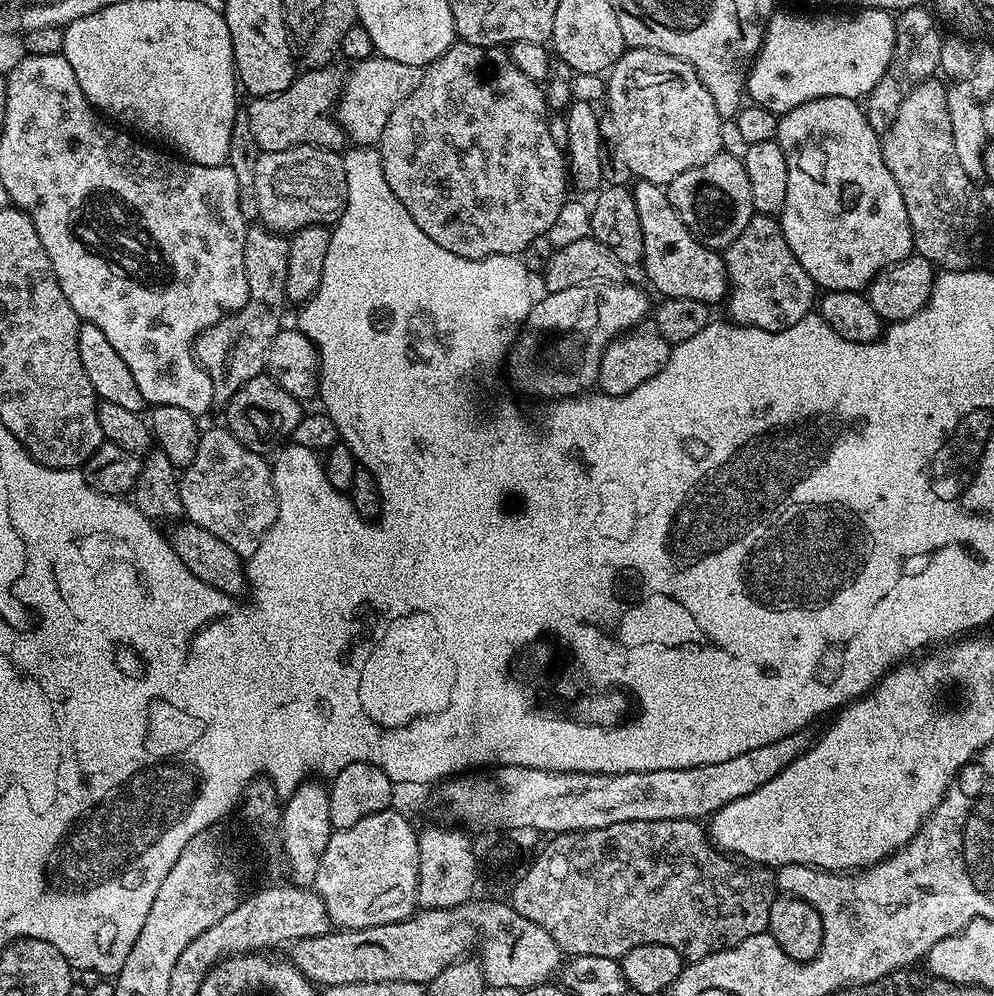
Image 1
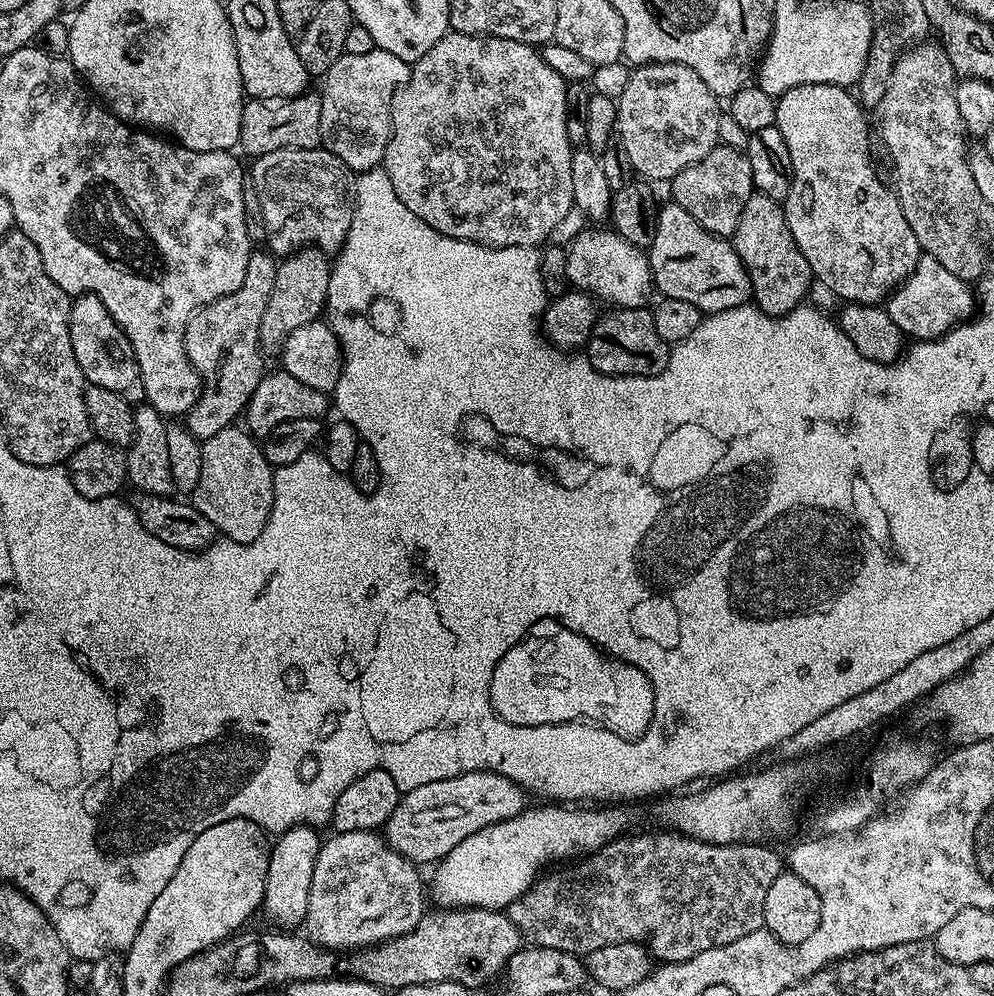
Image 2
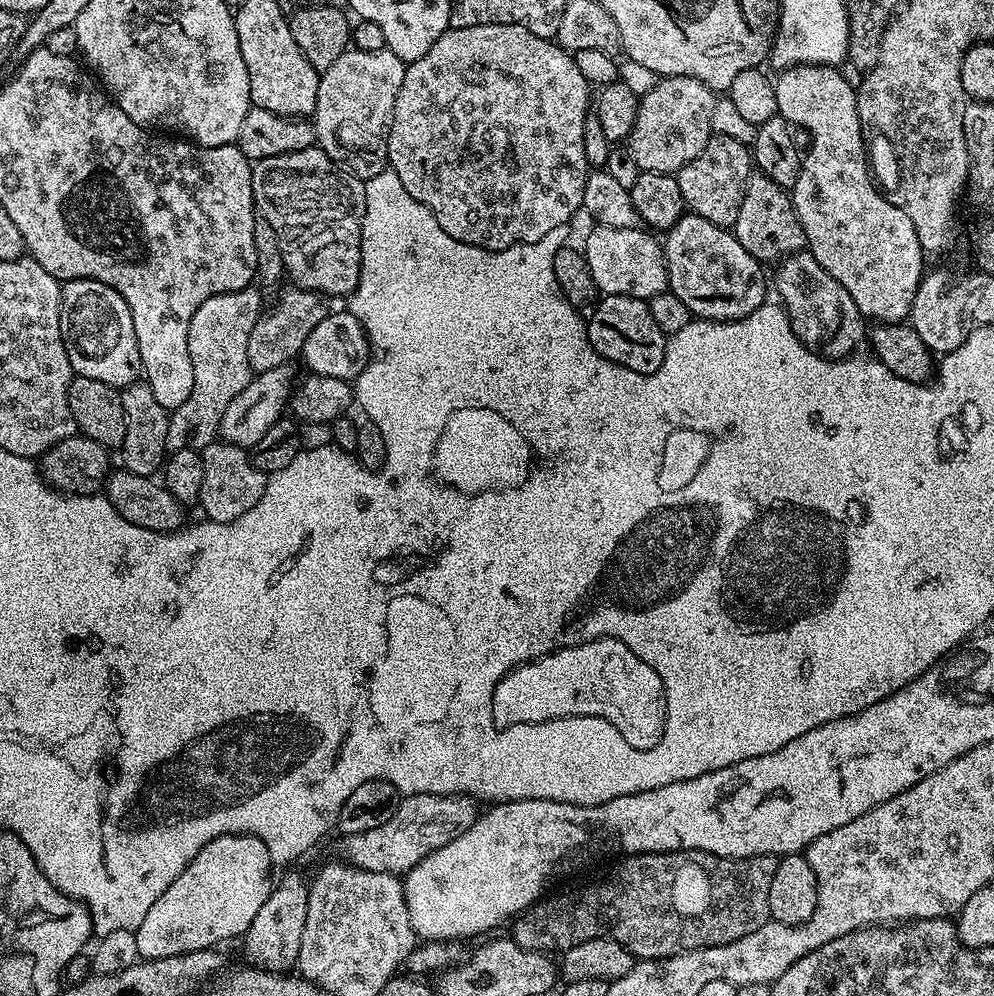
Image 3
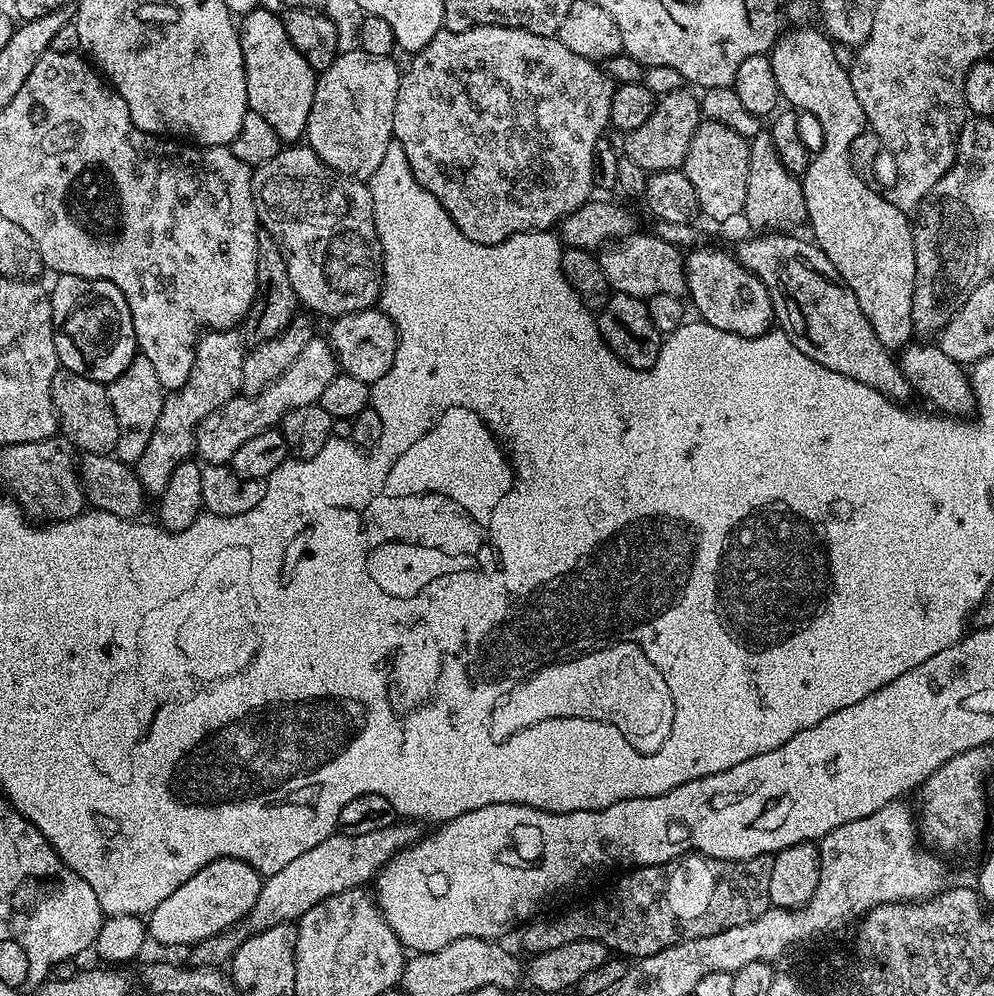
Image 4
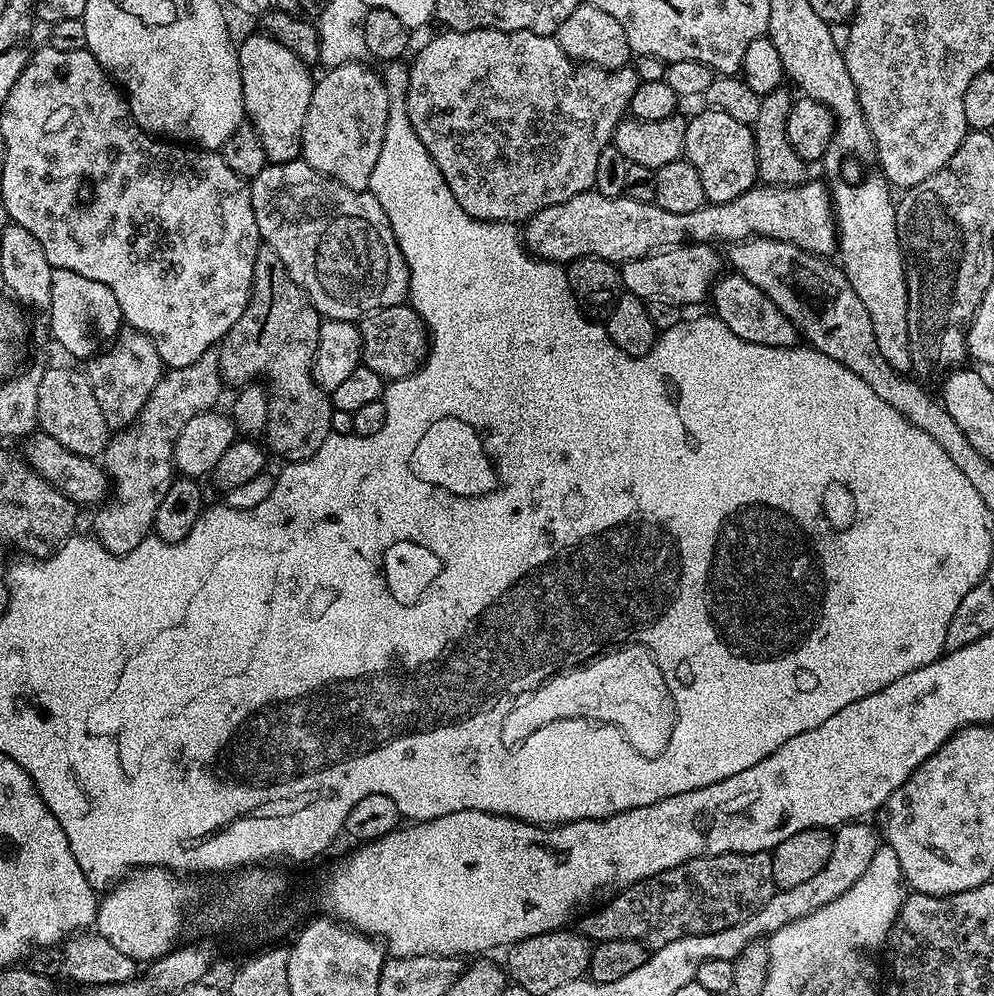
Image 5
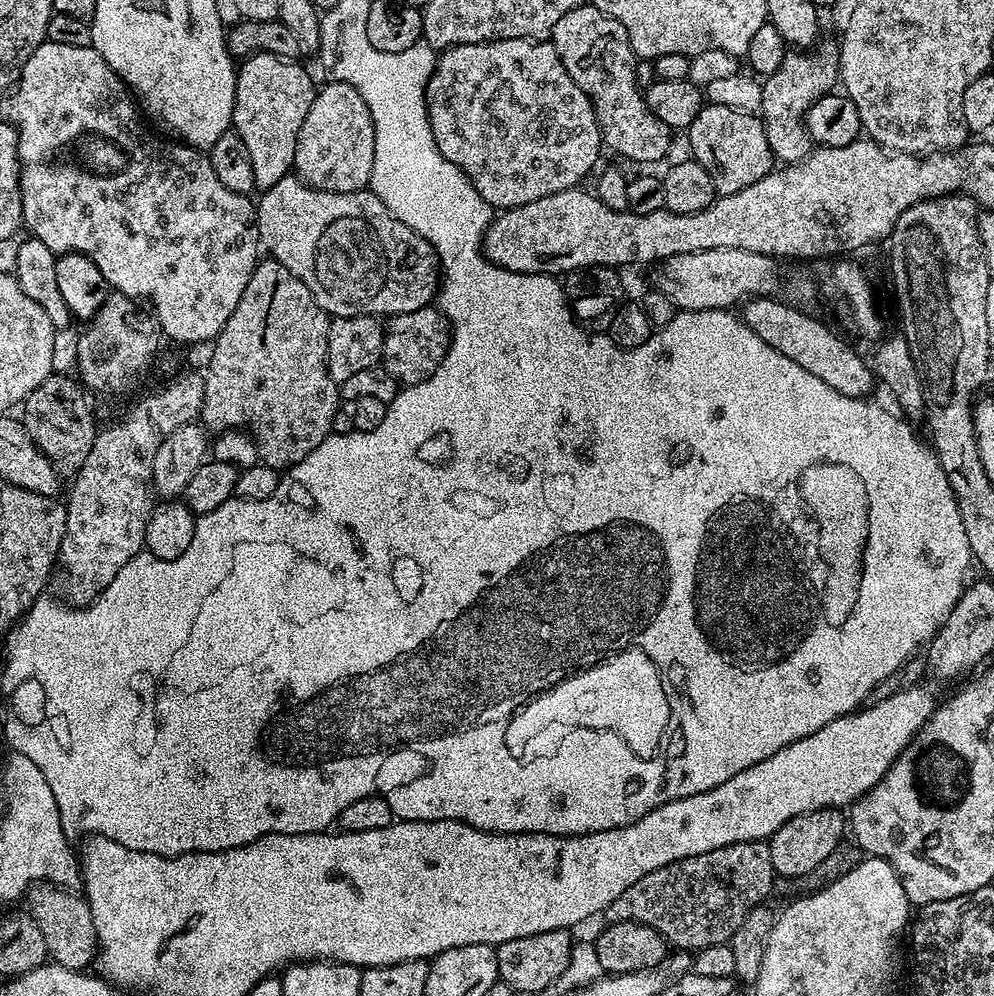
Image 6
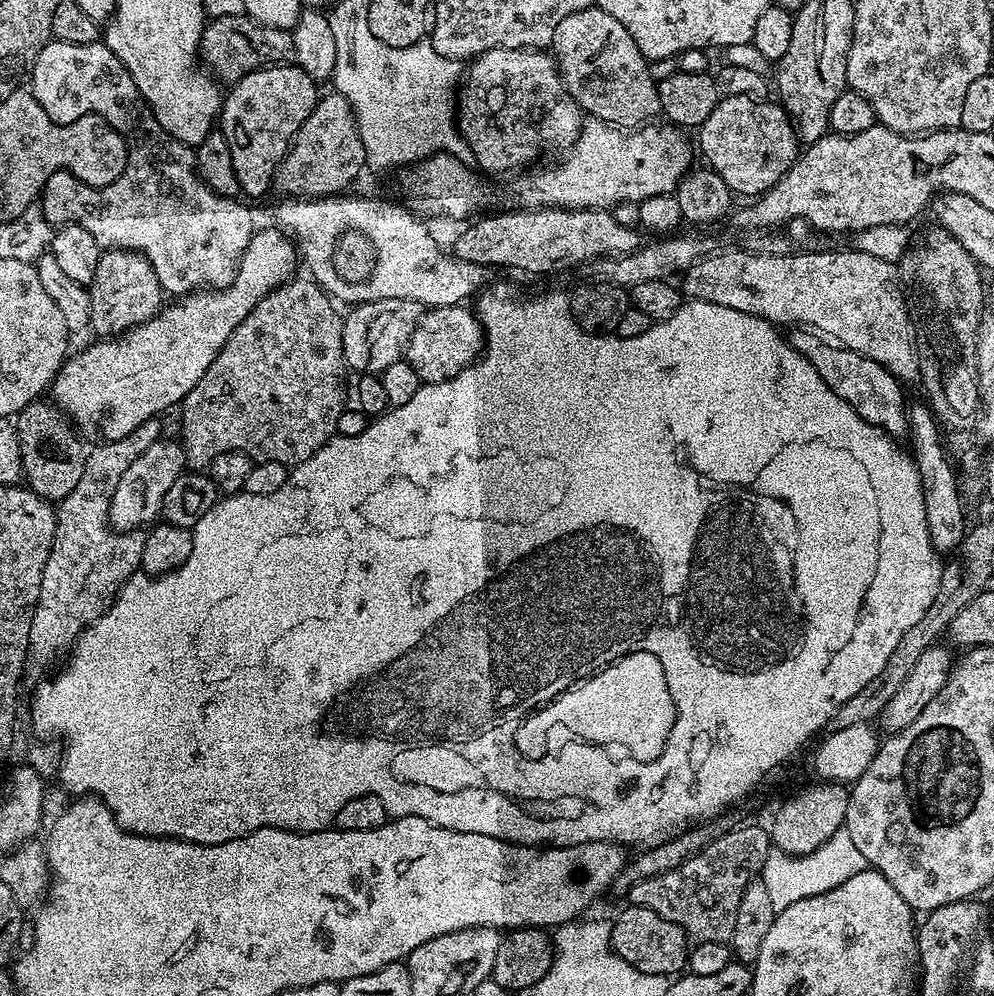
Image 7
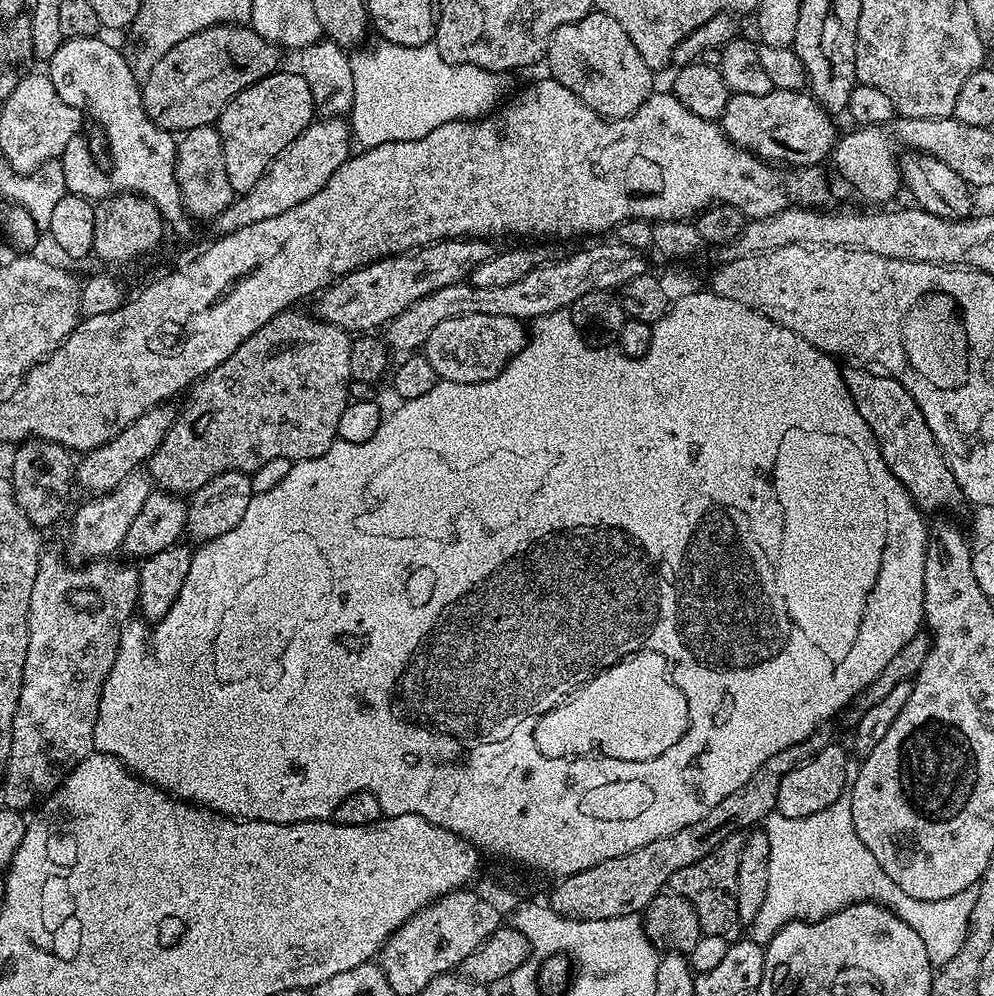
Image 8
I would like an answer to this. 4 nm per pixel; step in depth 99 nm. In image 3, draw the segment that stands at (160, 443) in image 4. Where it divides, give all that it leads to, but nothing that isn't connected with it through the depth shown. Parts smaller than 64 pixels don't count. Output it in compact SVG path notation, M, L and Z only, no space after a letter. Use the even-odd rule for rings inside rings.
M249 286L237 292L223 292L206 298L206 302L194 310L188 331L194 390L190 390L190 398L186 398L182 406L171 409L166 430L169 453L183 448L203 450L207 444L213 443L220 430L222 414L226 414L226 406L230 406L230 402L234 402L234 398L238 398L252 380L254 373L246 358L246 346L250 346L250 330L254 330L265 307L260 295L259 287Z

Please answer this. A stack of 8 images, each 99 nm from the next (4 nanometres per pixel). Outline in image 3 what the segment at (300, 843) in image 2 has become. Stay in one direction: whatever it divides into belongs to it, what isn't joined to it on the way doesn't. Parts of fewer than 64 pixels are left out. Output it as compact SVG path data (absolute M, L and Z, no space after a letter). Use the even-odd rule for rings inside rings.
M288 872L275 881L272 893L262 904L262 908L250 923L242 937L247 963L266 972L291 973L297 967L298 950L302 946L302 930L306 926L308 909L307 879L303 880L296 872Z

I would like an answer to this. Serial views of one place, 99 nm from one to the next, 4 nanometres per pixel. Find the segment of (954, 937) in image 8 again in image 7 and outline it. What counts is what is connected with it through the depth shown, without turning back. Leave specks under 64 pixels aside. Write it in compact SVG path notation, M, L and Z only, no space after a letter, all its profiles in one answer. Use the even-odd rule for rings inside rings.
M843 827L839 828L825 844L818 846L818 850L805 856L787 856L782 849L773 847L764 863L762 879L774 906L779 910L786 906L794 906L794 902L802 902L802 898L826 894L842 886L846 878L854 878L854 874L865 871L865 868L858 846L854 846L850 834Z

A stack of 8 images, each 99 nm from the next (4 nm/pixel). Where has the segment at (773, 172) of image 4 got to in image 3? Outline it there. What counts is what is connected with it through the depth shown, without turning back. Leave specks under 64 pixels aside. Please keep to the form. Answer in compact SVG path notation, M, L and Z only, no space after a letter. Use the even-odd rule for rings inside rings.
M759 170L753 171L748 177L734 231L738 242L742 242L748 253L761 262L767 260L776 262L781 258L805 251L808 242L802 230L802 222L798 222L798 214L792 208L789 189L778 186Z

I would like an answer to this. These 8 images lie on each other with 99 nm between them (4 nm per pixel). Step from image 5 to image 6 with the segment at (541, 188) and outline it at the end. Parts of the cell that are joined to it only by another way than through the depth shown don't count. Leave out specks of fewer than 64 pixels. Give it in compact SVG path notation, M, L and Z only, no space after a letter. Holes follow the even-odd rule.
M510 38L477 44L456 44L453 48L445 48L439 53L434 74L428 80L424 101L428 107L428 121L430 130L434 134L436 148L447 160L454 162L464 171L474 190L478 190L478 194L482 194L484 201L494 210L526 206L526 202L538 202L538 198L546 198L546 194L558 194L567 188L583 185L585 183L583 180L588 175L591 177L594 169L601 163L599 160L602 141L596 112L592 108L592 99L580 89L574 78L570 78L566 66L562 66L562 58L558 58L558 50L548 40Z

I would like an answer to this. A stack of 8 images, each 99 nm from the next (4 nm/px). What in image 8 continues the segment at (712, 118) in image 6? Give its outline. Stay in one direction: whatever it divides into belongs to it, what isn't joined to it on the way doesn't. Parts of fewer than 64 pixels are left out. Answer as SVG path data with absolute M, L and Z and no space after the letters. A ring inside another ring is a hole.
M773 87L771 92L766 94L748 94L735 93L729 95L726 102L726 110L722 117L722 127L724 133L735 142L739 148L746 149L747 152L753 152L754 155L761 158L772 157L775 161L783 162L788 166L816 166L833 155L838 139L836 124L833 113L816 101L815 96L804 90L780 89Z

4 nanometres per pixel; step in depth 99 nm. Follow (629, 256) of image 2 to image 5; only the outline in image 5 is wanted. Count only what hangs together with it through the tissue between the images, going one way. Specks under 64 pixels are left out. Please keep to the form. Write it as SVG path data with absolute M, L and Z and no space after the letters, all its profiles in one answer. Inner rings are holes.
M678 244L674 248L662 248L648 256L628 260L619 265L620 283L623 291L637 296L645 302L649 300L668 300L672 304L687 306L700 304L709 299L713 284L721 275L721 253L715 252L709 244Z

